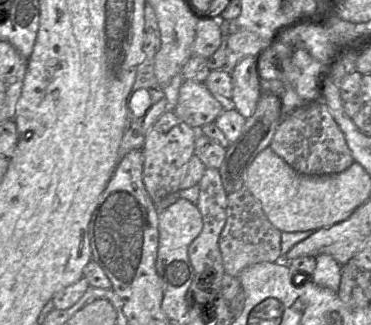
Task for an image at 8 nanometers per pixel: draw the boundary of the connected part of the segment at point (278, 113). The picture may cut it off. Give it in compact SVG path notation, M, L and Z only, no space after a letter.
M261 92L255 112L246 120L241 135L226 149L225 158L219 168L222 185L227 194L244 187L246 173L255 157L270 146L276 129L282 119L281 100L269 92Z

